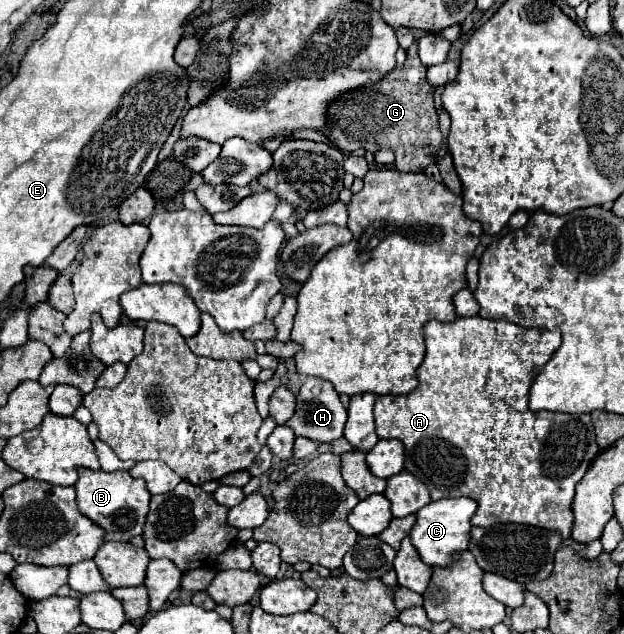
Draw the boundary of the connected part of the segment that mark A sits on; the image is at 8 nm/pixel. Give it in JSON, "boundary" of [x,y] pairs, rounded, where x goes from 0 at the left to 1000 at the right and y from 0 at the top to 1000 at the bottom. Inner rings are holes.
{"boundary":[[[769,498],[756,502],[734,502],[731,508],[702,508],[689,505],[679,514],[679,530],[683,530],[683,565],[670,580],[670,612],[651,625],[606,625],[599,639],[599,661],[603,685],[609,691],[638,691],[647,697],[651,707],[651,729],[647,738],[673,754],[686,773],[692,789],[705,785],[721,785],[721,782],[750,782],[766,792],[766,804],[755,817],[756,830],[788,830],[795,823],[827,823],[827,826],[849,826],[849,830],[865,830],[875,836],[894,836],[901,849],[910,849],[917,839],[917,804],[913,792],[920,785],[920,767],[933,757],[933,748],[946,738],[952,729],[955,716],[962,713],[955,691],[952,691],[952,672],[946,662],[946,653],[897,653],[897,650],[853,650],[846,644],[846,618],[856,603],[856,596],[865,590],[872,574],[885,565],[885,558],[897,546],[897,521],[862,521],[862,517],[837,517],[830,511],[811,508],[811,505],[779,505]]]}

